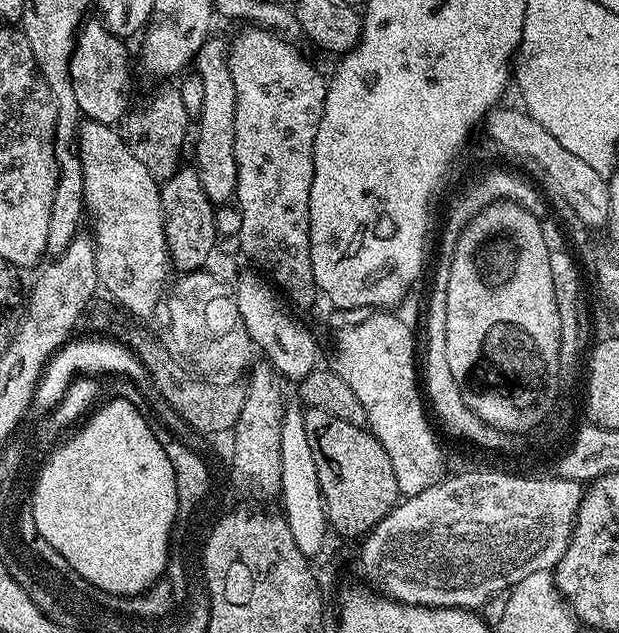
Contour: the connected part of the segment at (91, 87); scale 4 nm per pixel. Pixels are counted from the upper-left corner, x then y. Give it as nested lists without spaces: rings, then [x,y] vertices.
[[[92,18],[81,26],[76,37],[76,48],[70,61],[74,97],[78,97],[81,116],[93,123],[116,125],[119,124],[119,119],[121,118],[121,122],[130,111],[130,106],[128,107],[128,51],[124,48],[125,40],[121,36],[110,33],[99,18]]]

